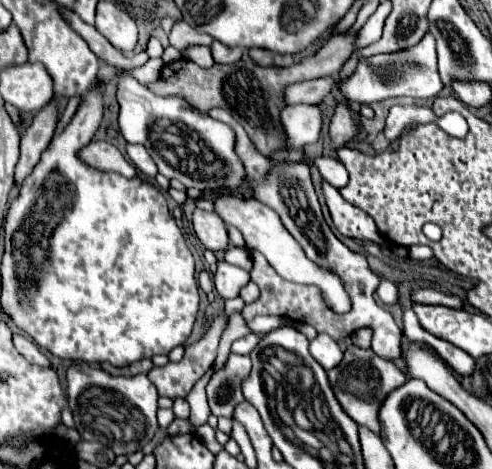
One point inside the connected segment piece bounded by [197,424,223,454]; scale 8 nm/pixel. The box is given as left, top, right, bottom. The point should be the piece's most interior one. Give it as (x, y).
(206, 433)

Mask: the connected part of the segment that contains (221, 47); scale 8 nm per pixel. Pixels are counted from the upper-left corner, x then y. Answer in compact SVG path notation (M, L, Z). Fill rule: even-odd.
M217 40L211 44L211 52L213 52L213 58L217 64L235 64L241 60L241 54L243 54L243 48L231 48L231 46L225 46L225 44L219 44Z

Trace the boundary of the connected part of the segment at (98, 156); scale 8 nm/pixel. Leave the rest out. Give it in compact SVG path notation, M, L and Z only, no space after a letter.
M91 142L89 148L85 148L81 152L83 160L87 160L87 164L95 164L95 168L103 170L103 172L117 172L125 178L133 178L137 172L135 168L125 160L125 156L109 142Z

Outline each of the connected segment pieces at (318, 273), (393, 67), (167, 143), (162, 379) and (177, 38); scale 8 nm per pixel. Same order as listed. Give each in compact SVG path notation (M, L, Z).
M219 196L215 200L215 210L217 214L225 220L225 224L231 224L235 228L241 230L243 238L245 238L245 246L249 250L257 250L261 252L267 262L275 268L275 272L289 280L289 282L297 282L297 284L307 284L307 286L317 286L321 290L321 296L325 300L325 304L337 312L337 314L343 314L351 308L351 300L349 300L349 294L345 292L343 288L343 282L341 278L327 270L327 268L321 268L317 266L315 262L311 262L303 248L299 246L299 242L287 232L287 228L283 226L281 218L275 214L275 210L271 210L267 204L255 200L255 198L239 198L239 196Z
M427 34L417 46L411 46L403 52L363 58L351 78L347 78L347 80L335 78L335 82L337 82L337 88L341 90L345 100L359 102L359 104L371 104L371 102L385 100L391 96L435 98L443 90L443 82L441 82L441 76L437 70L435 40L431 34Z
M131 74L117 76L117 82L117 100L121 104L119 132L129 144L143 144L163 176L197 190L241 190L247 186L243 162L235 152L235 132L231 126L203 112L195 112L195 108L187 108L187 102L179 100L179 96L163 98L153 94Z
M215 318L203 338L185 348L185 356L181 362L169 362L167 366L153 368L149 372L149 380L157 386L159 396L175 400L185 398L191 392L195 382L209 370L209 366L217 358L217 344L225 326L225 318Z
M175 22L171 28L171 34L169 34L169 42L173 48L177 48L183 54L187 46L197 46L197 44L209 46L213 40L211 40L211 36L201 34L195 28L191 28L187 22Z

